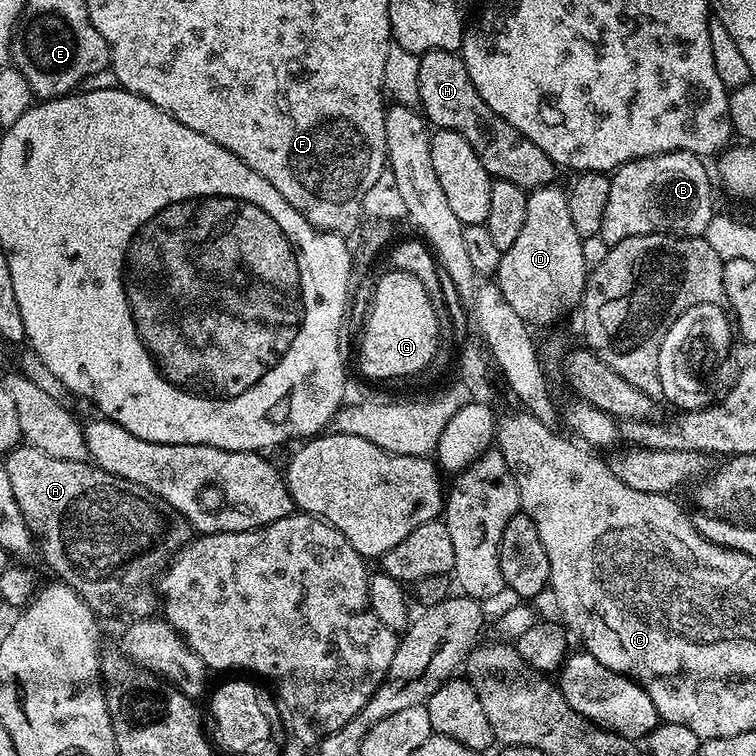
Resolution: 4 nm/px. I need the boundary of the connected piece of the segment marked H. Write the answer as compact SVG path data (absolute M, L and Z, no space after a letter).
M434 50L420 56L418 66L418 104L422 115L433 129L454 130L460 132L470 146L474 146L474 154L486 166L488 175L506 182L514 182L514 186L522 186L526 190L544 188L557 178L558 166L530 138L526 138L510 122L506 122L486 102L482 102L482 94L474 90L474 82L470 82L470 74L466 74L464 61L455 52Z

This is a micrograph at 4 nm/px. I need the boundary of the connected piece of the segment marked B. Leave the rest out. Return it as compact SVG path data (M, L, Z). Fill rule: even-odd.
M663 152L631 160L610 176L610 199L599 234L611 246L635 236L703 237L714 215L712 180L703 159L689 152Z

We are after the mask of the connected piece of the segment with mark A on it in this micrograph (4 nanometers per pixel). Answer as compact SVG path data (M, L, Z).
M17 446L3 457L2 467L10 478L18 510L32 531L38 552L56 571L57 581L69 584L100 618L113 616L131 622L147 620L155 608L157 611L157 593L144 592L144 584L151 580L153 583L172 563L173 556L193 539L194 529L185 516L179 516L146 486L110 474L91 462L55 460L36 448Z

